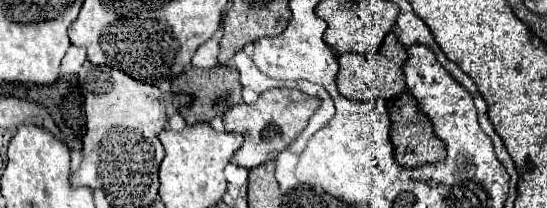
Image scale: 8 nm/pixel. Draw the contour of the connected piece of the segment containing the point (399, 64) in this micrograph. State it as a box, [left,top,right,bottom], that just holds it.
[337,33,407,101]

